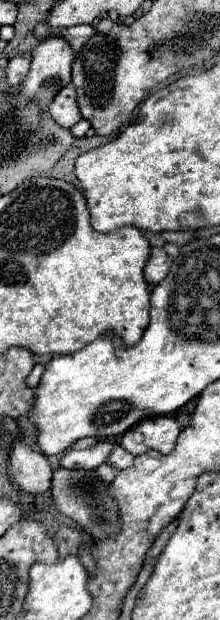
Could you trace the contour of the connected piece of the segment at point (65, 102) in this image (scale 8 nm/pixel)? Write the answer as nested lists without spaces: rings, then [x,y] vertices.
[[[72,83],[64,85],[56,93],[56,97],[52,99],[52,103],[48,105],[48,113],[50,113],[50,117],[58,125],[68,127],[68,129],[82,119],[82,113],[80,113],[78,103],[76,103],[76,91],[74,91],[74,85]]]

